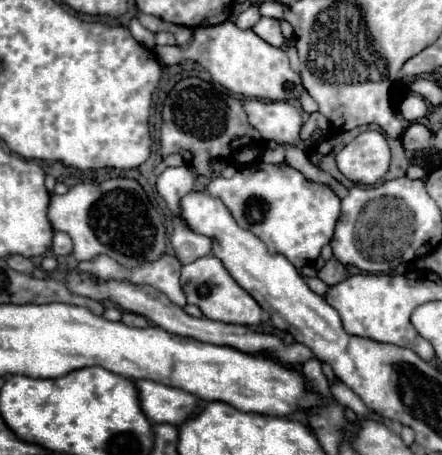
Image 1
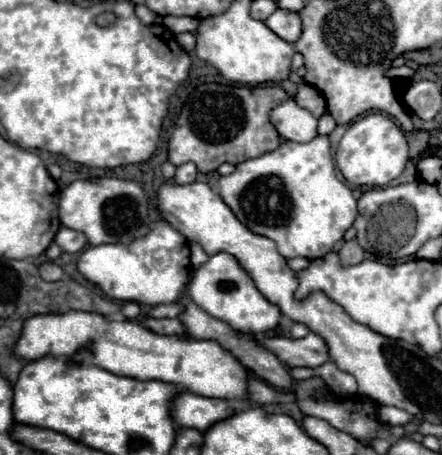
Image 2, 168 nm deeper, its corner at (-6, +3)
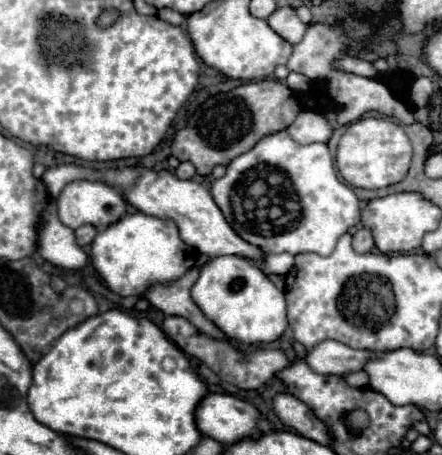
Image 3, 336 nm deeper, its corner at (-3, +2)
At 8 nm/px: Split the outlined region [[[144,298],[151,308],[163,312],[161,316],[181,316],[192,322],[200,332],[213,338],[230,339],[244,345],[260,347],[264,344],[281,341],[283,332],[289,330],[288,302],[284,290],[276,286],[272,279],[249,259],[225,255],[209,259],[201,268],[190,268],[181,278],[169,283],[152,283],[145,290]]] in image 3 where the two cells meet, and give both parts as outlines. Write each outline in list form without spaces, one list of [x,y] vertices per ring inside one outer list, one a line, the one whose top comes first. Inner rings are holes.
[[[233,255],[209,259],[200,268],[199,279],[191,287],[190,293],[191,299],[197,304],[205,317],[213,322],[227,336],[227,339],[236,340],[252,347],[260,347],[269,344],[269,342],[283,340],[281,337],[283,332],[286,330],[287,333],[289,330],[288,302],[284,290],[280,290],[280,287],[276,286],[276,283],[273,283],[272,279],[264,274],[261,269],[249,262],[249,259]]]
[[[190,268],[181,278],[169,283],[152,283],[145,290],[144,298],[151,308],[163,312],[161,316],[181,316],[192,322],[200,332],[213,338],[227,339],[227,336],[205,317],[191,299],[191,287],[200,276],[200,268]]]

